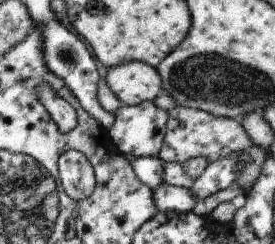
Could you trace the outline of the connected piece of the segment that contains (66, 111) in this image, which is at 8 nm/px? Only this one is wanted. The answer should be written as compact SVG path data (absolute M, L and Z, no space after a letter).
M47 83L37 87L37 97L43 107L49 111L51 119L59 127L61 133L70 132L78 124L78 111L65 99L60 97Z

